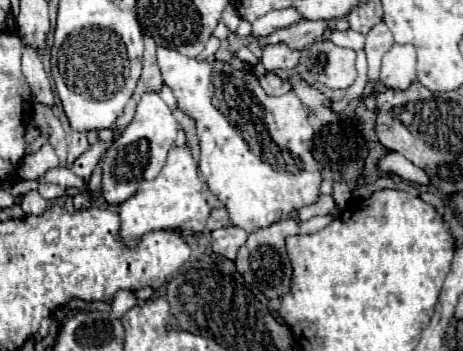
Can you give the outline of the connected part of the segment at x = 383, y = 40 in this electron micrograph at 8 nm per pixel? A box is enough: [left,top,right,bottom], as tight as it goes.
[365,24,393,80]

